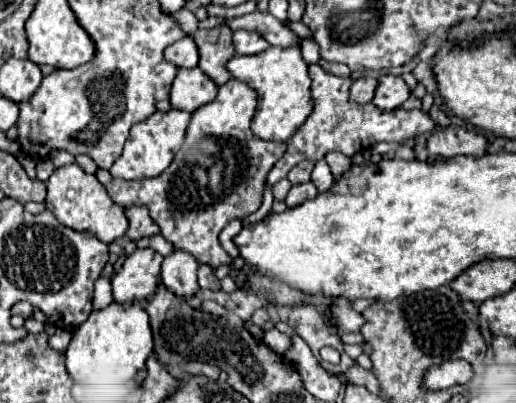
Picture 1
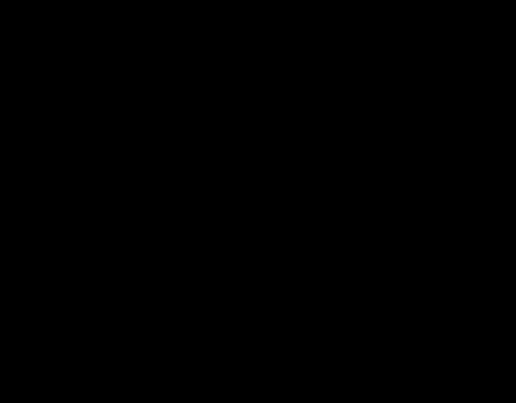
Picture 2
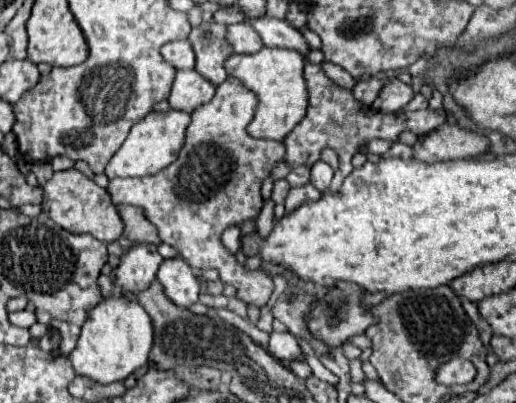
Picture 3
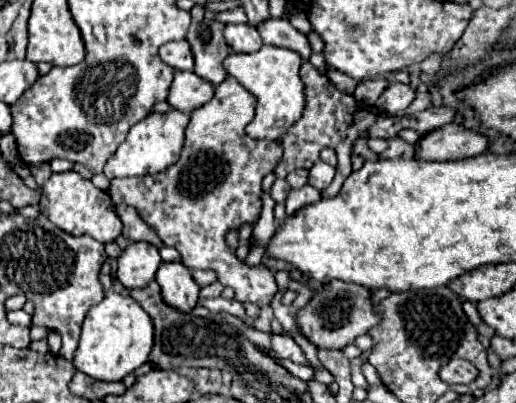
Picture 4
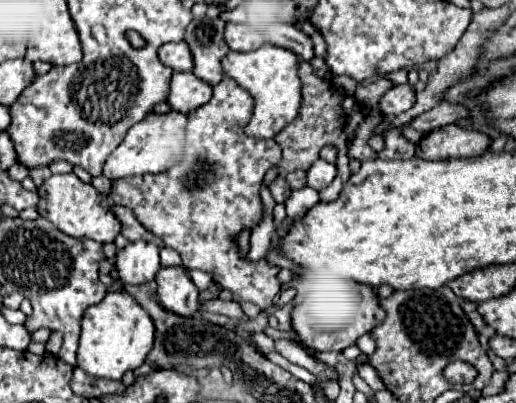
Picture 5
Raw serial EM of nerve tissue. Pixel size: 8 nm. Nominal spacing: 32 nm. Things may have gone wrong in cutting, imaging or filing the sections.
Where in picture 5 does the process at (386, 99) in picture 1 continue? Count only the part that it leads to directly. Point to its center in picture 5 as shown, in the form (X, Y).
(400, 98)

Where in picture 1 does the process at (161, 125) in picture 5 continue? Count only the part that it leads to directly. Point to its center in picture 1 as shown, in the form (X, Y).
(150, 148)

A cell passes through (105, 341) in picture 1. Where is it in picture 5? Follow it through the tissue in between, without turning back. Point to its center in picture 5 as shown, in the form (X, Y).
(117, 335)

